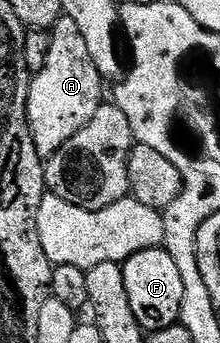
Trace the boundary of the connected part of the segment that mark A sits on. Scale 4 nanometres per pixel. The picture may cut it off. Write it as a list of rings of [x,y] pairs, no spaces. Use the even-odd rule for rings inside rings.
[[[65,16],[59,18],[50,34],[48,60],[44,68],[30,80],[30,91],[26,101],[26,120],[30,125],[32,140],[38,153],[43,156],[55,154],[61,146],[68,144],[92,116],[104,104],[102,98],[104,79],[99,74],[92,56],[88,56],[88,44],[76,28],[76,20]]]

